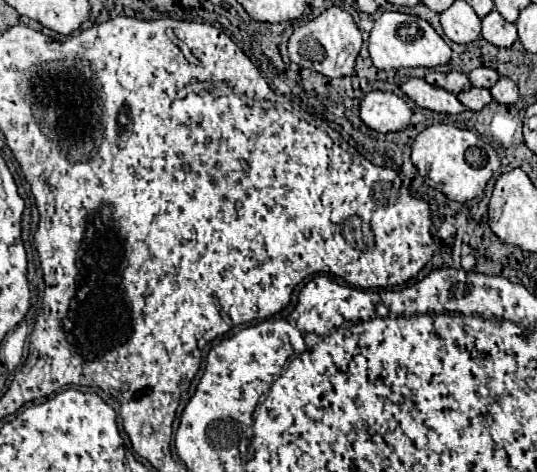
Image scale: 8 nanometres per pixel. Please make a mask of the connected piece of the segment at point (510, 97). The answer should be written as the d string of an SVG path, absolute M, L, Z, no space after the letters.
M508 77L498 79L498 83L490 89L490 93L492 93L492 99L498 101L500 105L512 105L518 101L518 87Z

